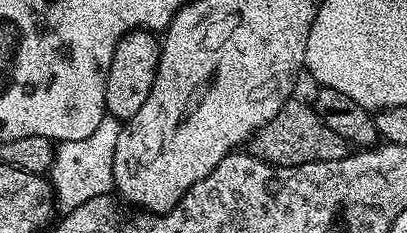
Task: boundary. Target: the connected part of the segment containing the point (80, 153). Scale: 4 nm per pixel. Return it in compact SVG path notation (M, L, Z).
M105 116L93 134L85 135L77 142L62 141L57 147L53 166L49 173L56 203L71 211L91 198L108 195L114 187L113 157L122 125L114 117Z

